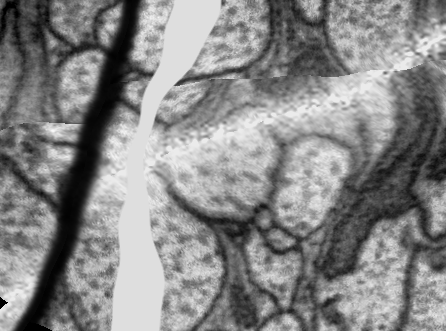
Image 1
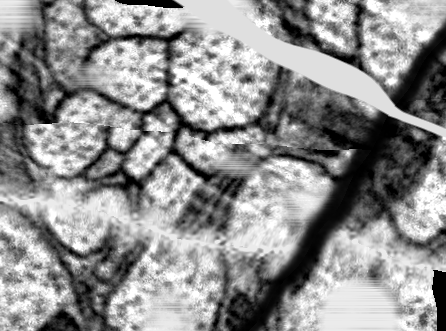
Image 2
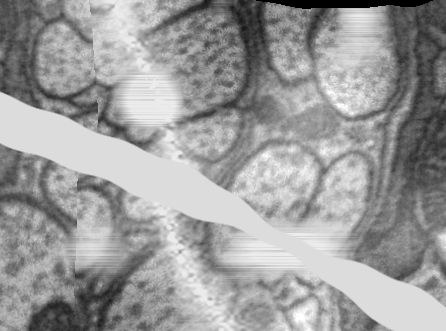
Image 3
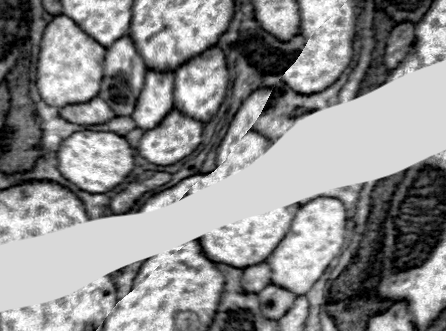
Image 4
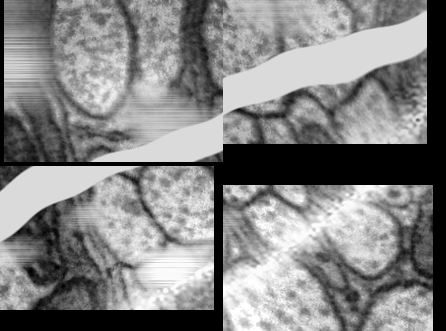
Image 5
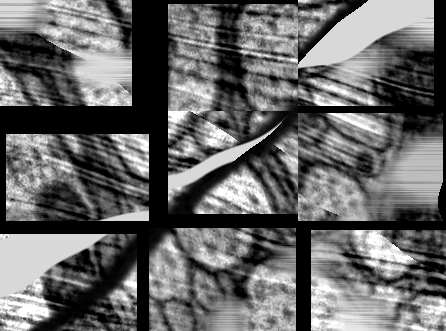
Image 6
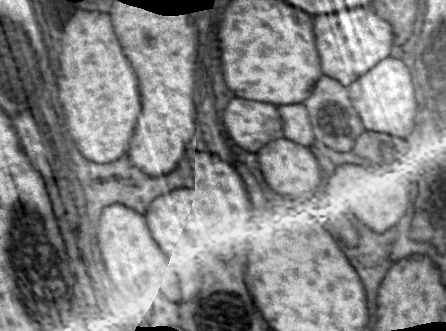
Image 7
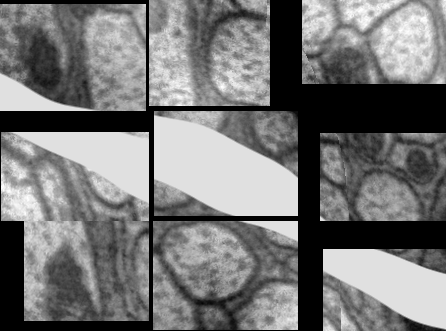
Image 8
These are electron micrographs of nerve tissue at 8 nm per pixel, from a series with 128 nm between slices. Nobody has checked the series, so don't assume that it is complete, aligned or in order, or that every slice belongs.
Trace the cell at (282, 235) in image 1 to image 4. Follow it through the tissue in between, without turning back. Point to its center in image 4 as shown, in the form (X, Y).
(275, 300)

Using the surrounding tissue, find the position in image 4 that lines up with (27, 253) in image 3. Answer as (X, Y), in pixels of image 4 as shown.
(42, 206)

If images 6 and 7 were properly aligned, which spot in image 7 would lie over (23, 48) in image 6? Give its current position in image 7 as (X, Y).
(9, 76)

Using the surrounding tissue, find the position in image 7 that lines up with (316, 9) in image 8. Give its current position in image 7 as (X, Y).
(302, 59)

